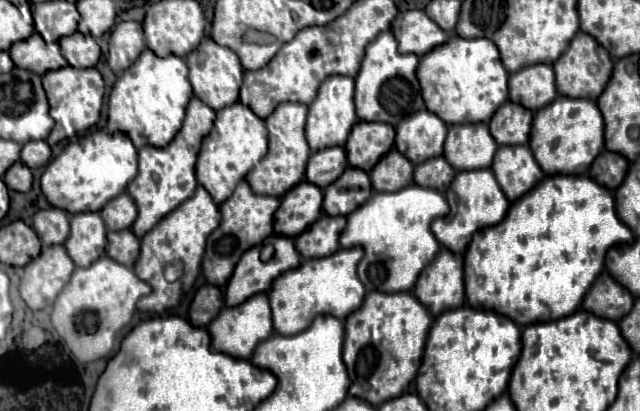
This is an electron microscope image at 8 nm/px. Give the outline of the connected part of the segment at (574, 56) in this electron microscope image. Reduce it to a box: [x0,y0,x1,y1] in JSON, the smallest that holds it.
[554,33,612,101]

